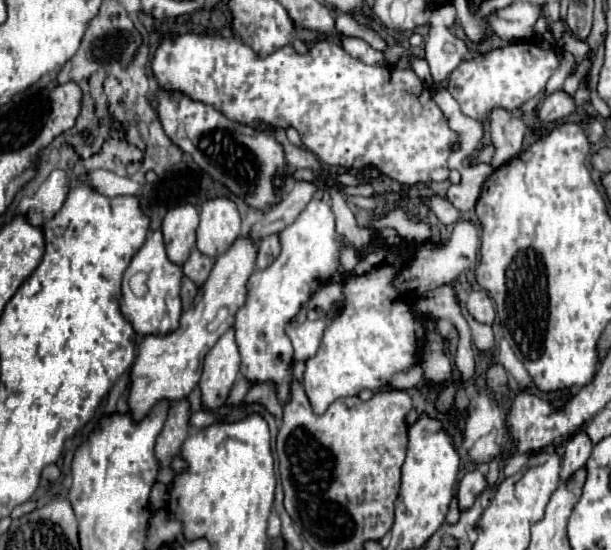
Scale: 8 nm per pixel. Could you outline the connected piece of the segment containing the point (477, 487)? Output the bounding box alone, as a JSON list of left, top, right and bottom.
[456,470,486,512]

